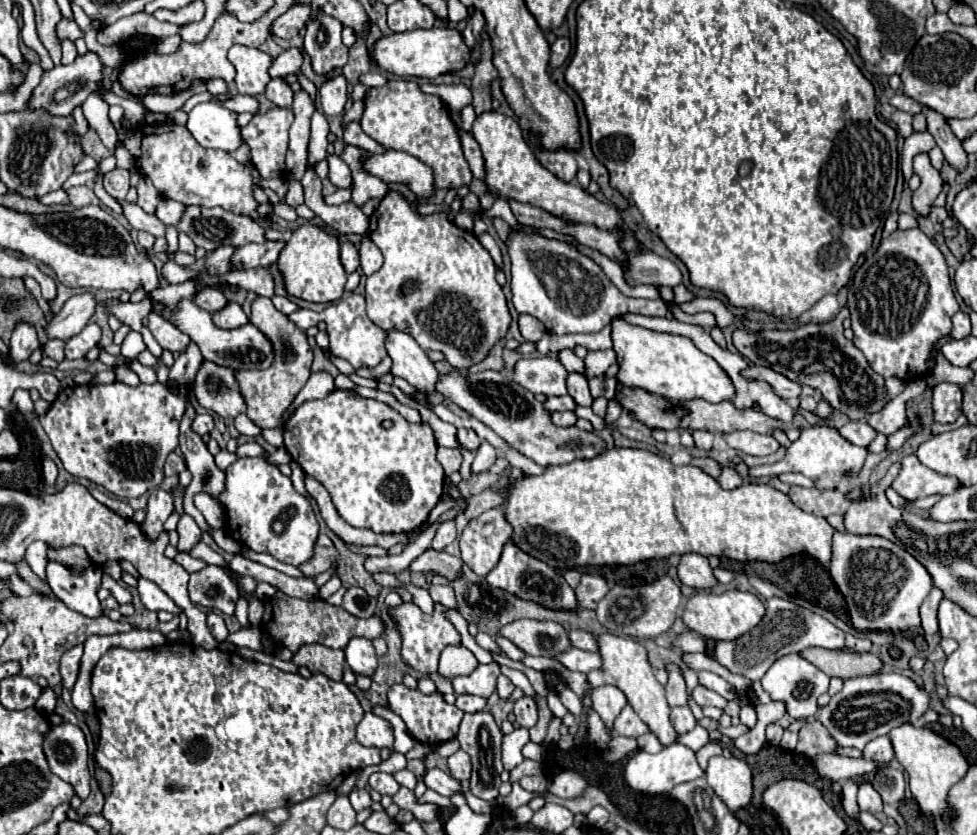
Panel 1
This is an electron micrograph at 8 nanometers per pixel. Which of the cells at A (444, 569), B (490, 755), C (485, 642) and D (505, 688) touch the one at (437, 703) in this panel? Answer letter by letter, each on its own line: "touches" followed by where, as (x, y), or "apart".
A: apart
B: touches (459, 725)
C: apart
D: apart

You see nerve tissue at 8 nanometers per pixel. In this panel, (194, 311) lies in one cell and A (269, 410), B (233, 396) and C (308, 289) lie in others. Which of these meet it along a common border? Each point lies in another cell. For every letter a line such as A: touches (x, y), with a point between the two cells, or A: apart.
A: touches (271, 349)
B: touches (220, 364)
C: apart

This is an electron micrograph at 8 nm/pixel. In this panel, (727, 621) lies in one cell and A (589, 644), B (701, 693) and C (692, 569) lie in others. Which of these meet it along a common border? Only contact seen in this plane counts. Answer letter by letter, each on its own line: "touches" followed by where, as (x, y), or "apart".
A: apart
B: apart
C: touches (706, 589)

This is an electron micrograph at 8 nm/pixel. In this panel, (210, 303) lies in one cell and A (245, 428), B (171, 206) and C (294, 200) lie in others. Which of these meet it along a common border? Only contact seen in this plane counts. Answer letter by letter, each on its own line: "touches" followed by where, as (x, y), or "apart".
A: apart
B: apart
C: apart

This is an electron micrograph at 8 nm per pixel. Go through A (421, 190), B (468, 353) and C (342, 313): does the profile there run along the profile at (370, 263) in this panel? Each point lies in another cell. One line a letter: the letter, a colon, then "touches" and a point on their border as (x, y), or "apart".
A: apart
B: touches (381, 254)
C: apart

